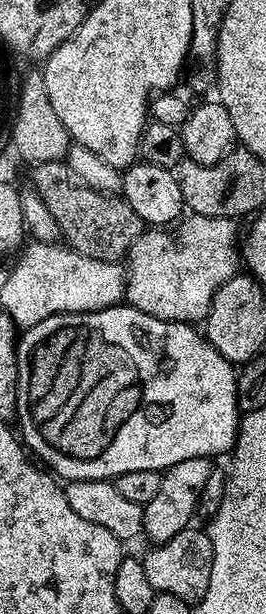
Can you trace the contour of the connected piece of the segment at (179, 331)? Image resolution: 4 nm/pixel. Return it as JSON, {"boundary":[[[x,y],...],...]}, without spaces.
{"boundary":[[[118,304],[86,314],[56,314],[39,320],[39,324],[28,327],[16,339],[16,429],[28,453],[42,467],[48,468],[58,479],[66,483],[75,481],[110,481],[129,472],[155,470],[164,472],[183,460],[196,458],[216,459],[216,454],[228,455],[237,443],[237,431],[243,417],[237,409],[237,376],[234,363],[227,361],[209,342],[209,339],[197,334],[188,322],[168,322],[159,320],[147,312],[139,312],[134,306]]]}

